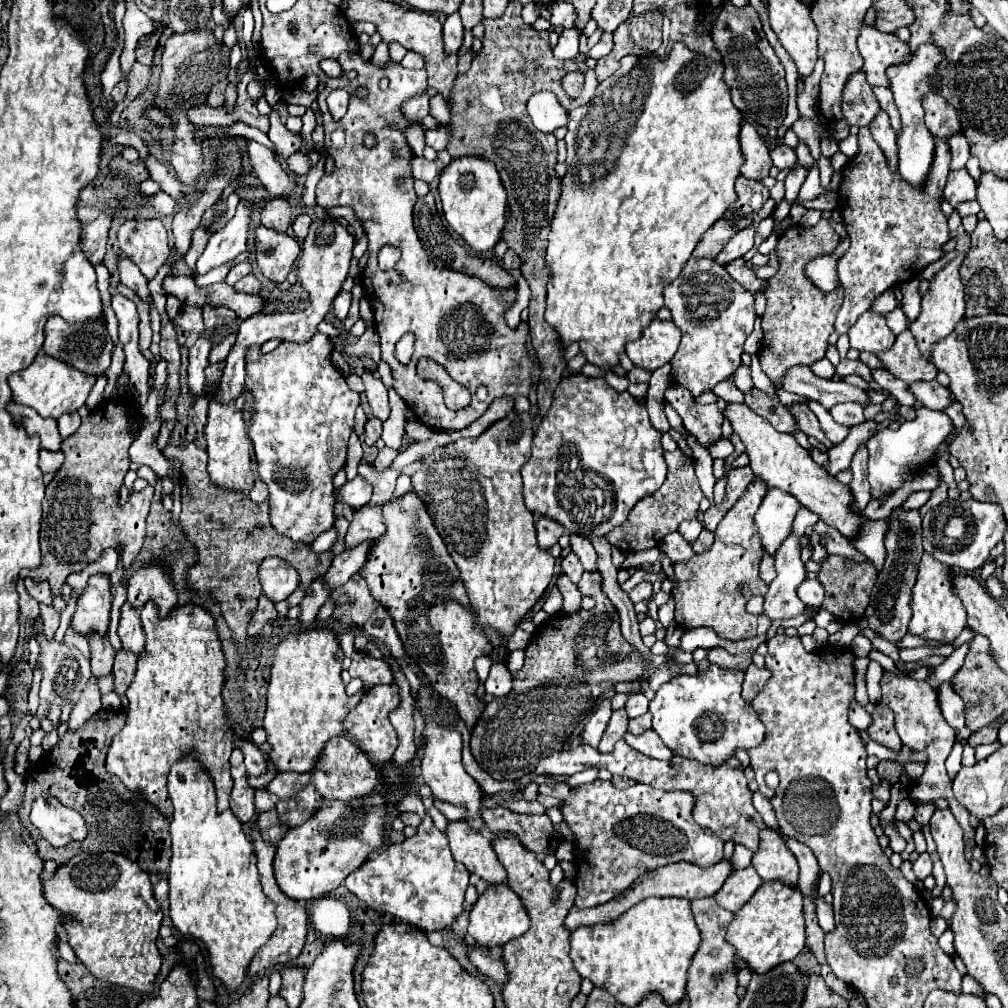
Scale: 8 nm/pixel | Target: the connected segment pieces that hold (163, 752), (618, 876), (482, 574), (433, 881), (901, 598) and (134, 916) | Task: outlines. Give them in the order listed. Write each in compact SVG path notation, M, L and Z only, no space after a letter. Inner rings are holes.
M152 601L142 607L140 617L146 645L138 655L138 671L126 691L130 701L128 719L110 743L106 769L116 773L128 789L144 793L171 820L174 809L166 789L168 771L180 757L196 753L196 759L206 763L214 779L218 809L224 811L232 791L228 761L234 749L234 731L228 725L222 701L224 653L214 617L204 607L190 603L160 617Z
M596 779L594 783L578 785L572 795L566 797L562 805L562 815L568 827L572 829L576 837L576 849L578 849L578 859L576 859L576 877L574 885L578 887L578 895L574 905L578 909L586 907L596 907L602 903L612 901L618 897L624 889L632 885L636 877L640 877L646 871L676 863L678 859L722 859L722 841L714 833L702 829L694 819L692 819L692 809L694 809L696 797L690 791L664 791L664 789L652 789L648 785L636 783L634 787L628 789L616 789L610 781L600 781Z
M508 413L504 419L492 423L480 437L458 439L446 447L436 447L430 455L422 457L422 465L412 475L412 491L424 499L436 531L446 543L454 563L460 569L472 609L478 613L478 625L486 627L494 647L498 647L500 635L512 635L514 625L532 609L532 605L544 595L552 581L556 559L562 548L557 543L554 549L540 549L536 541L534 517L524 505L520 469L528 461L532 443L532 415Z
M426 815L416 835L374 855L360 869L344 879L348 891L362 899L370 909L390 913L426 933L448 929L464 911L464 893L468 887L468 869L454 861L448 839Z
M896 507L890 515L890 523L888 523L888 533L886 533L886 563L882 573L878 575L878 581L872 589L870 595L870 603L866 609L866 617L870 621L870 629L876 629L884 639L898 643L906 631L908 631L908 623L910 623L910 593L912 587L916 583L916 575L918 575L918 563L924 555L922 549L922 515L918 509L906 511L902 507Z
M82 853L62 865L50 881L44 881L44 893L54 909L70 913L74 917L74 921L64 923L64 929L70 937L74 953L92 975L142 993L154 991L154 981L162 965L162 957L156 947L158 929L162 923L162 909L152 893L148 873L144 873L134 861L128 861L126 857L116 853Z

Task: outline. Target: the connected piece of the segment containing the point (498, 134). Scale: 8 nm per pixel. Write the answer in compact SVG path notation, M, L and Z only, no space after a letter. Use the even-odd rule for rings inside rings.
M510 1L504 15L498 19L484 19L484 47L474 57L472 67L466 73L458 73L454 87L450 91L450 141L446 151L456 159L464 155L480 155L484 159L494 161L502 185L508 193L510 215L506 227L502 231L502 239L510 249L518 253L522 259L520 273L526 277L532 299L530 299L530 337L536 349L536 357L542 365L542 375L538 383L538 413L544 417L548 413L548 405L552 403L554 389L562 379L562 371L566 369L564 349L560 347L560 337L556 329L544 321L546 309L546 283L548 283L548 267L544 263L546 243L550 233L550 223L556 213L556 205L560 199L560 177L556 175L556 147L538 147L538 129L532 125L526 103L538 91L552 91L560 105L568 111L586 105L594 97L594 89L598 87L596 75L592 69L584 65L584 61L560 61L552 55L548 43L548 31L534 31L520 17L522 5ZM580 71L584 73L584 89L580 99L572 99L566 95L562 87L562 77Z

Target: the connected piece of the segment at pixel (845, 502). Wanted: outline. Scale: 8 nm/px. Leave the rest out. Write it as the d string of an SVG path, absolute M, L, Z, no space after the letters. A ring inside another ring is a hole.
M728 403L722 415L732 423L734 433L744 443L750 457L750 467L756 477L764 479L768 487L778 487L792 493L808 511L816 513L826 525L838 529L844 537L854 539L860 533L868 519L854 509L854 495L850 493L850 487L836 481L836 477L832 477L824 467L816 465L808 451L802 449L792 435L778 433L768 421L764 421L764 417L756 415L744 403Z

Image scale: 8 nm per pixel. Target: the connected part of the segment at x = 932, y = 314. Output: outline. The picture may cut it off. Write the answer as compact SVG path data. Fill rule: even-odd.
M968 233L958 235L956 239L956 257L952 261L948 261L932 279L930 279L930 287L928 291L922 295L922 311L918 315L918 319L910 325L910 331L918 343L918 349L924 353L924 357L930 359L930 349L936 341L948 337L948 333L954 331L956 323L960 319L964 319L964 285L960 281L960 265L964 261L964 257L970 251L970 237Z

